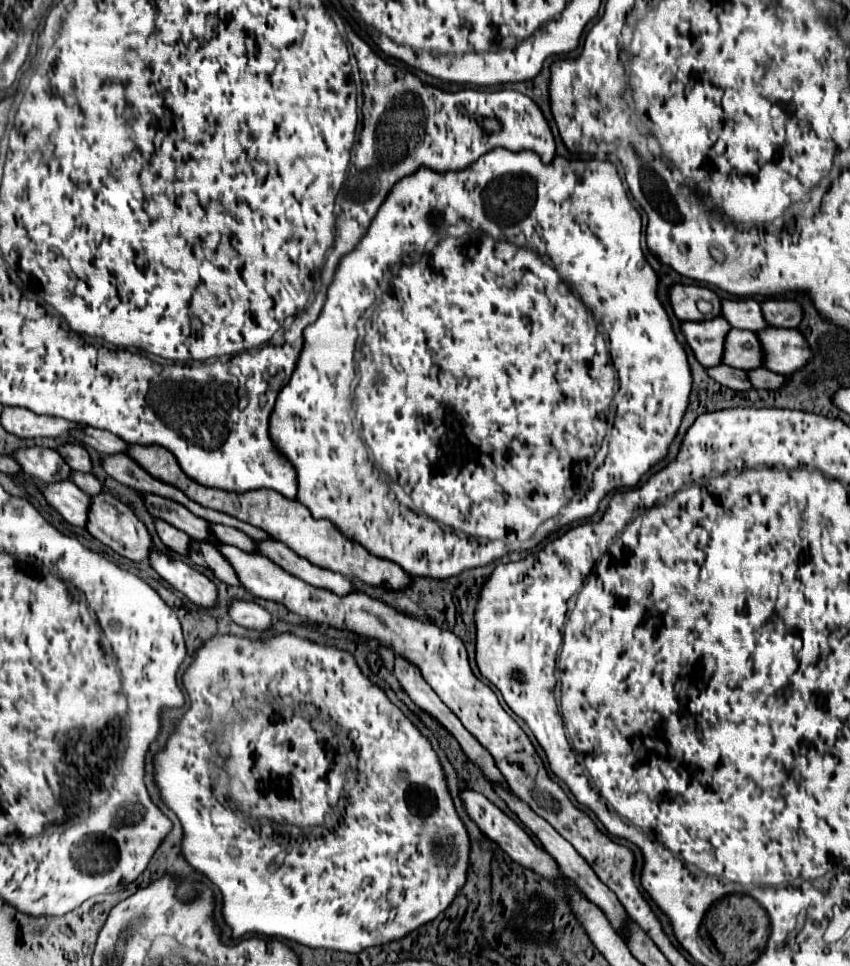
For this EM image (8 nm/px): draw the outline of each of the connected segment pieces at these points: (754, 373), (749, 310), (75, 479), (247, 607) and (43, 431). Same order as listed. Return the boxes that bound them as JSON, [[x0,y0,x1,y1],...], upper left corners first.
[[747,368,785,390],[721,298,765,332],[69,472,103,496],[229,598,271,630],[1,406,83,438]]

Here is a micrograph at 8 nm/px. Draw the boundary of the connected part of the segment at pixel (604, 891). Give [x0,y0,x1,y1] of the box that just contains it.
[493,786,627,934]

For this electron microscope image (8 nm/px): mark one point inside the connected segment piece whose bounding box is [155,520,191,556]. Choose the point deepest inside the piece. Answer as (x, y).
(172, 538)

